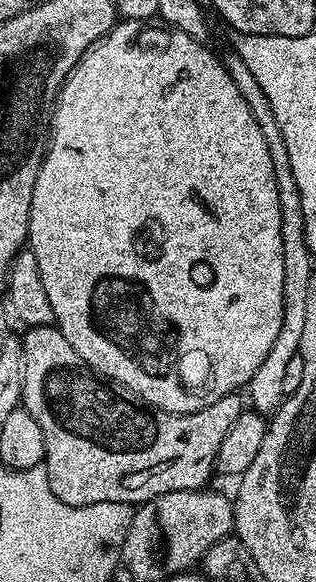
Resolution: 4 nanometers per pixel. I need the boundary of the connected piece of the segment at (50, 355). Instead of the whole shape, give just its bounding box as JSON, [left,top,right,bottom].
[21,326,244,507]

